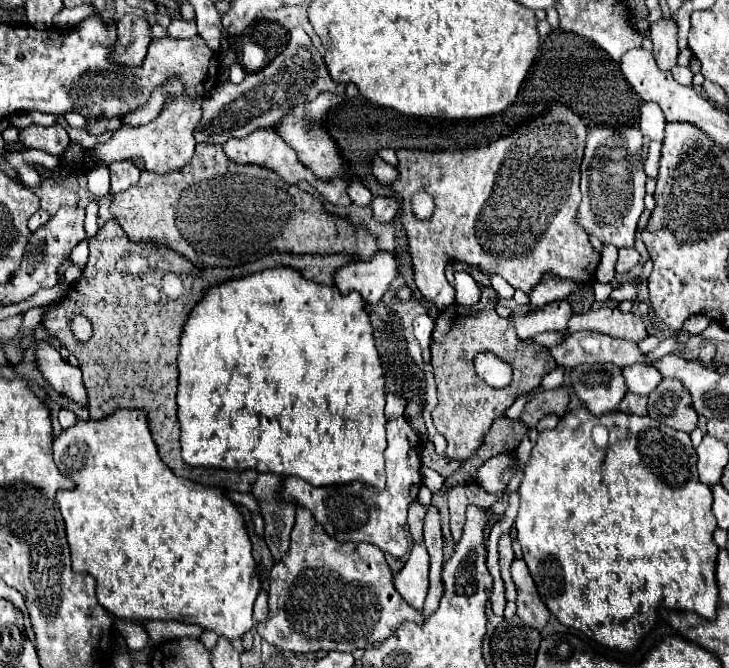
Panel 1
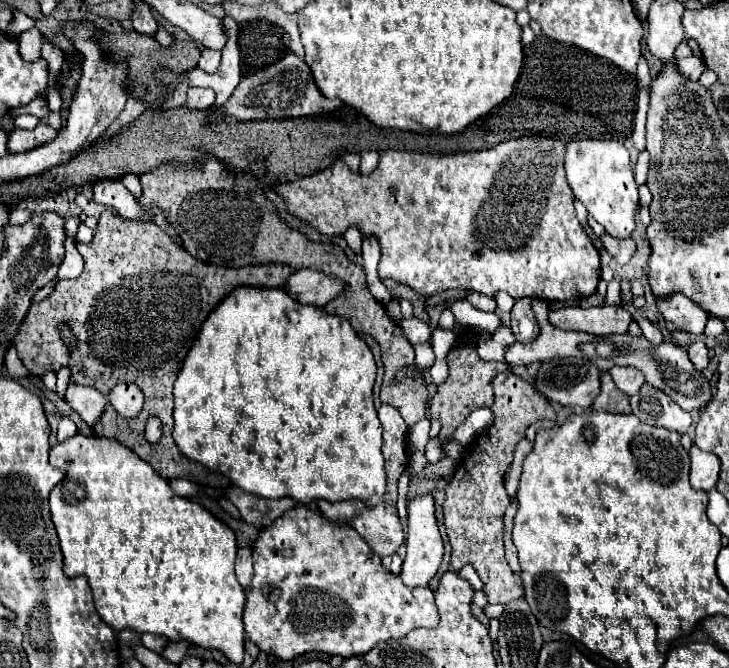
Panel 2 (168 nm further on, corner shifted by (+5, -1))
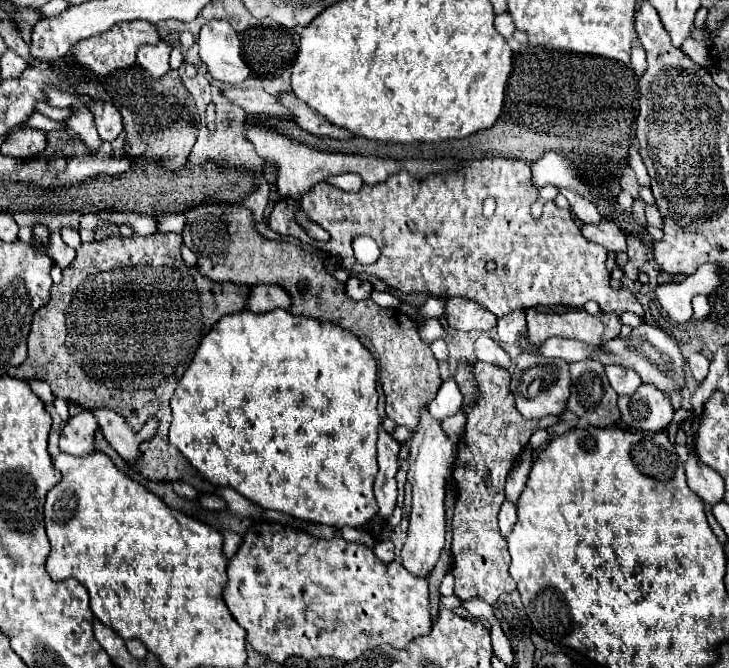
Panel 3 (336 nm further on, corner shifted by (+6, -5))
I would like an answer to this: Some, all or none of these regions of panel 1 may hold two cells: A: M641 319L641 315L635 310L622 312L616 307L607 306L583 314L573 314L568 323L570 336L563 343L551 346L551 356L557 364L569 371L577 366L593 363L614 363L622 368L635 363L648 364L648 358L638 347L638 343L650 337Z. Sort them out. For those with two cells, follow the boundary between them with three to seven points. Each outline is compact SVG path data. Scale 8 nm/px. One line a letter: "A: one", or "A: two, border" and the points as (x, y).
A: two, border (570, 332), (590, 330), (632, 340), (637, 344)

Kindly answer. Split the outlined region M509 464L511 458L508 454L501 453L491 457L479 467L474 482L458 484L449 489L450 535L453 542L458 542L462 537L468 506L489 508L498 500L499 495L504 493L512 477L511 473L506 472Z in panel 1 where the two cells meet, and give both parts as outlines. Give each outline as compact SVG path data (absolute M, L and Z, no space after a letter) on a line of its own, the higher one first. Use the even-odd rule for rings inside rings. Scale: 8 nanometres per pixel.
M501 453L491 457L479 467L474 482L489 494L501 495L512 477L511 473L506 472L509 464L511 464L511 458L508 454Z
M469 482L451 487L448 493L448 508L450 513L450 535L453 542L462 537L466 522L466 509L471 505L481 506L483 509L493 506L498 500L498 494L489 494L479 487L477 482Z

